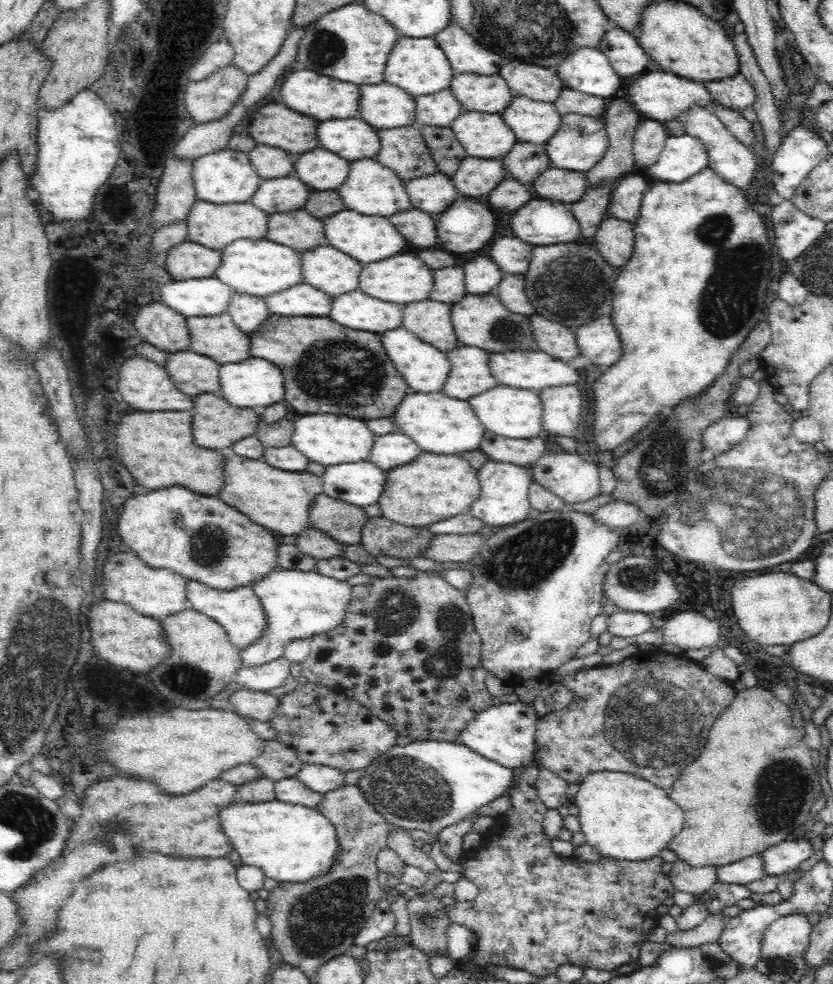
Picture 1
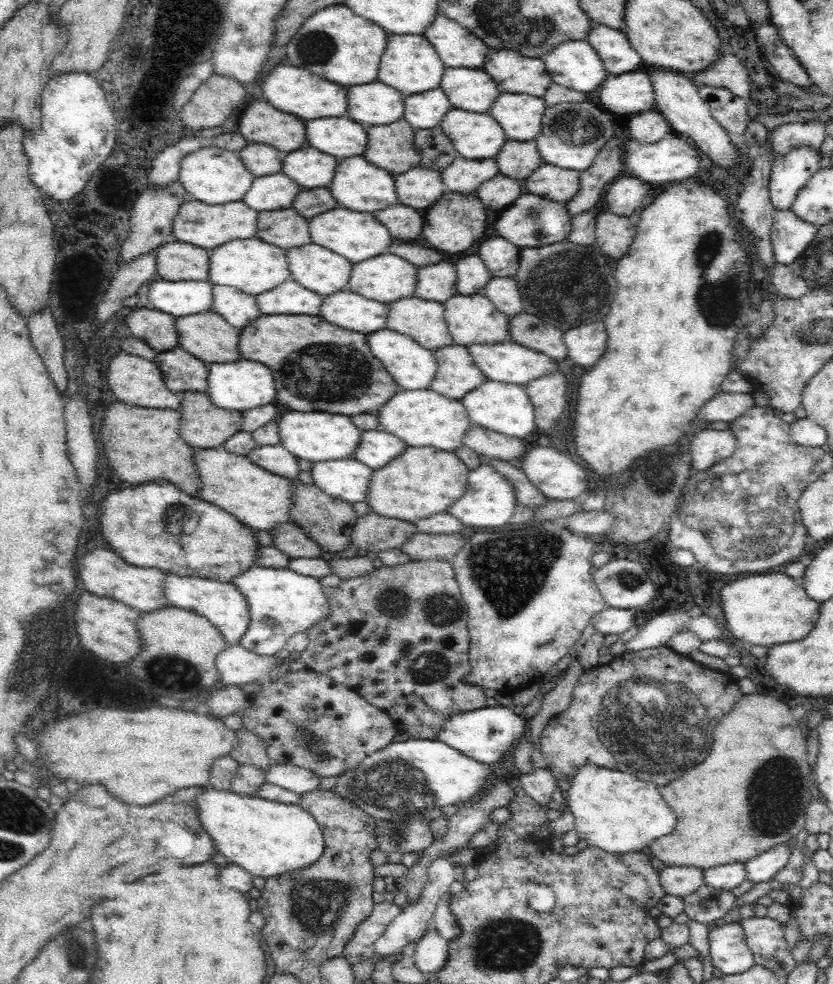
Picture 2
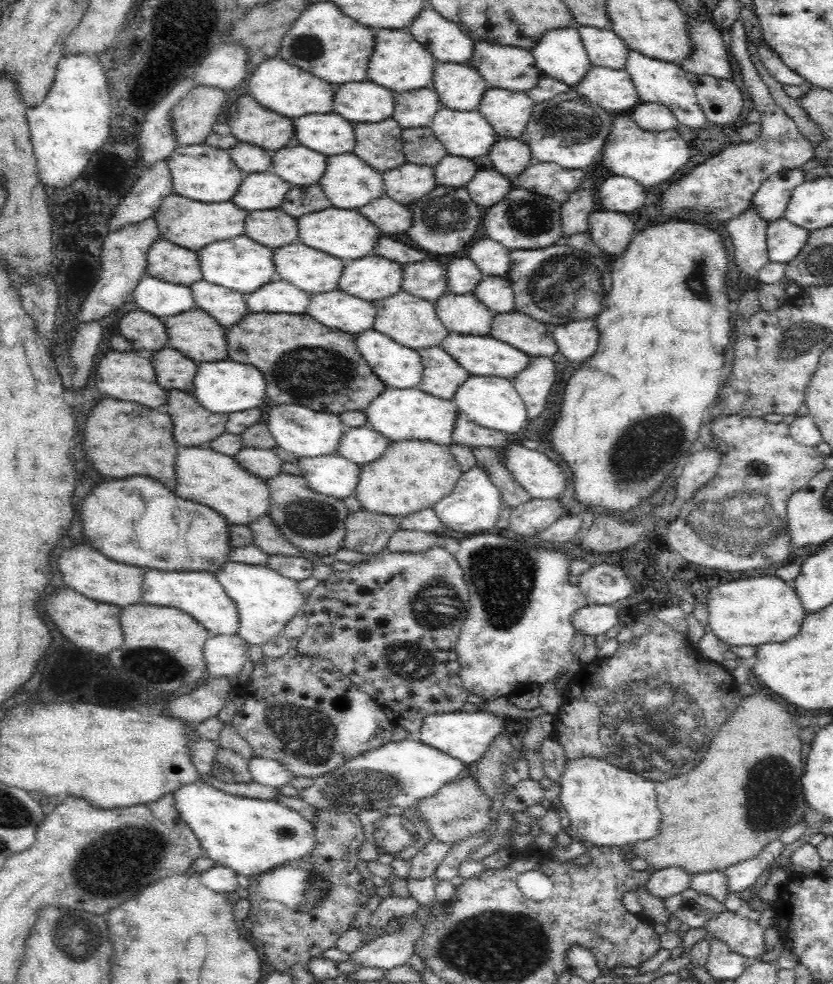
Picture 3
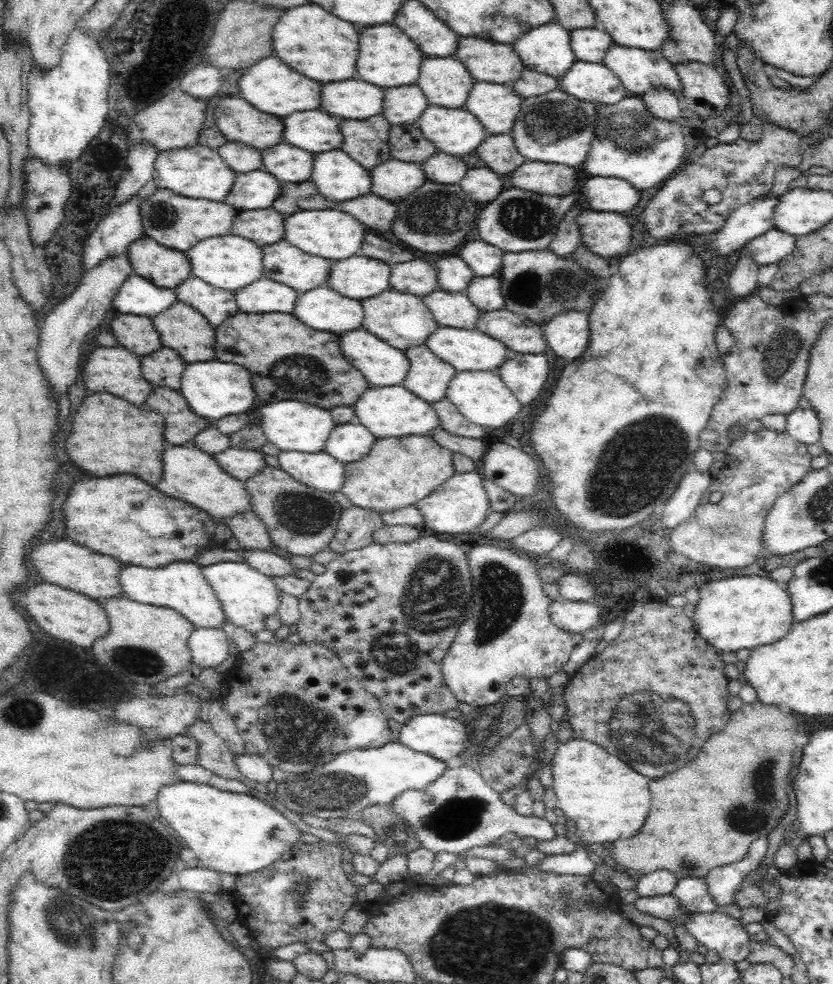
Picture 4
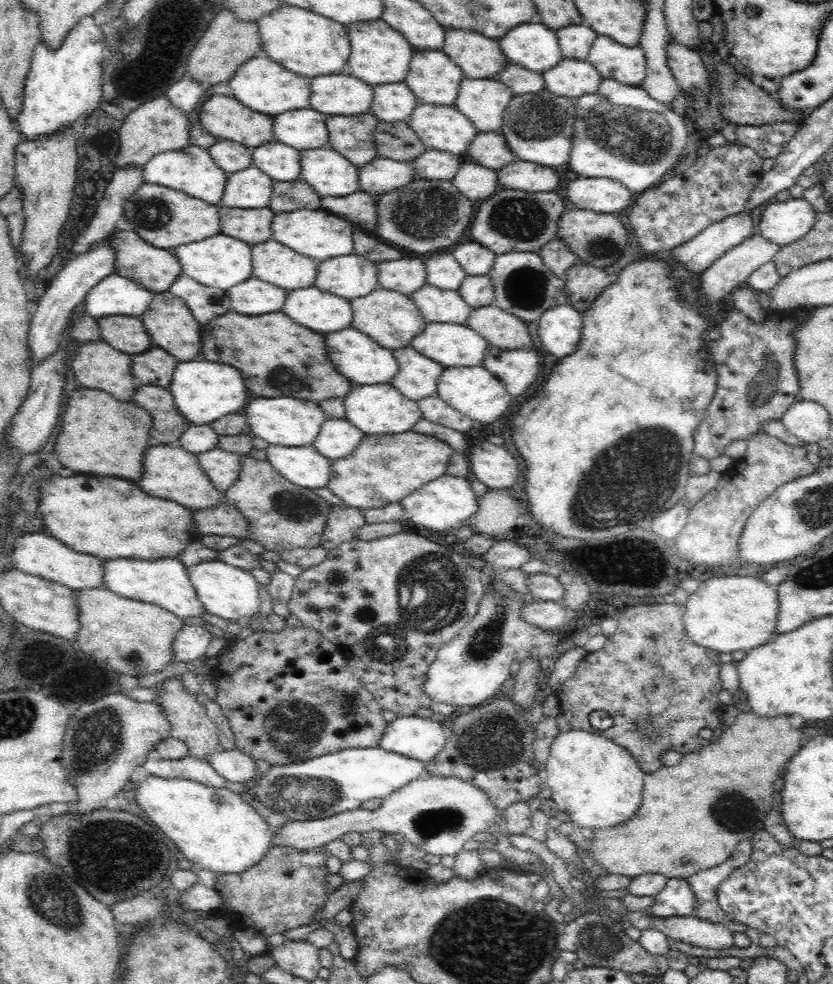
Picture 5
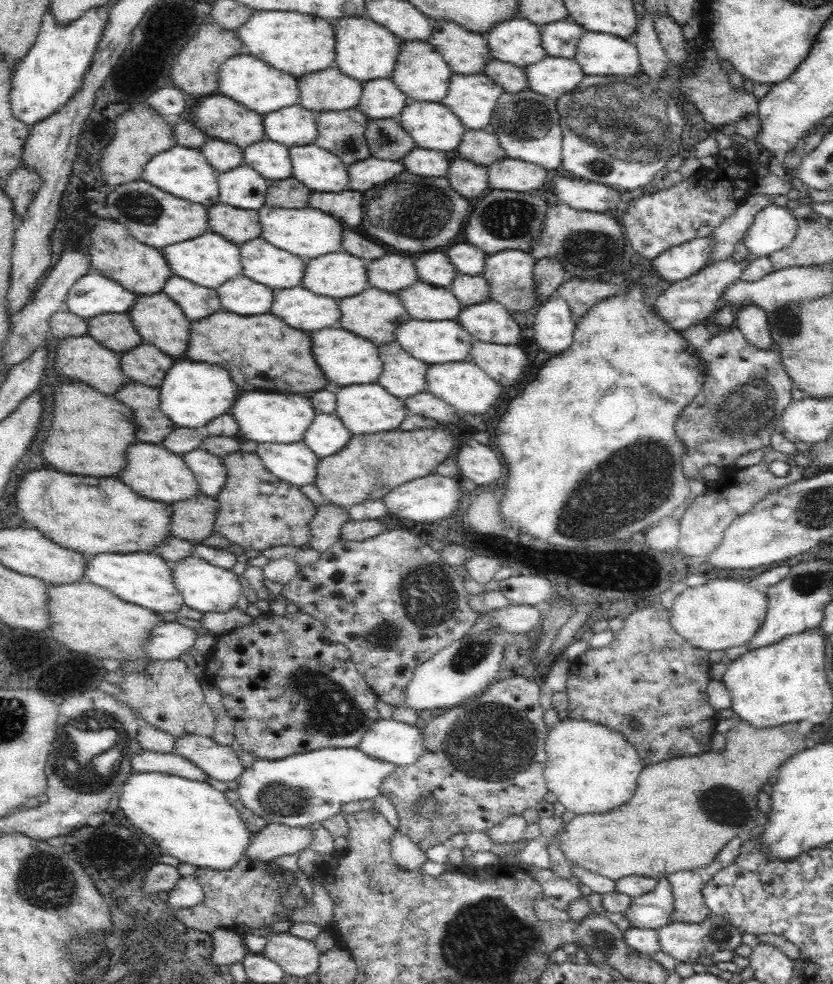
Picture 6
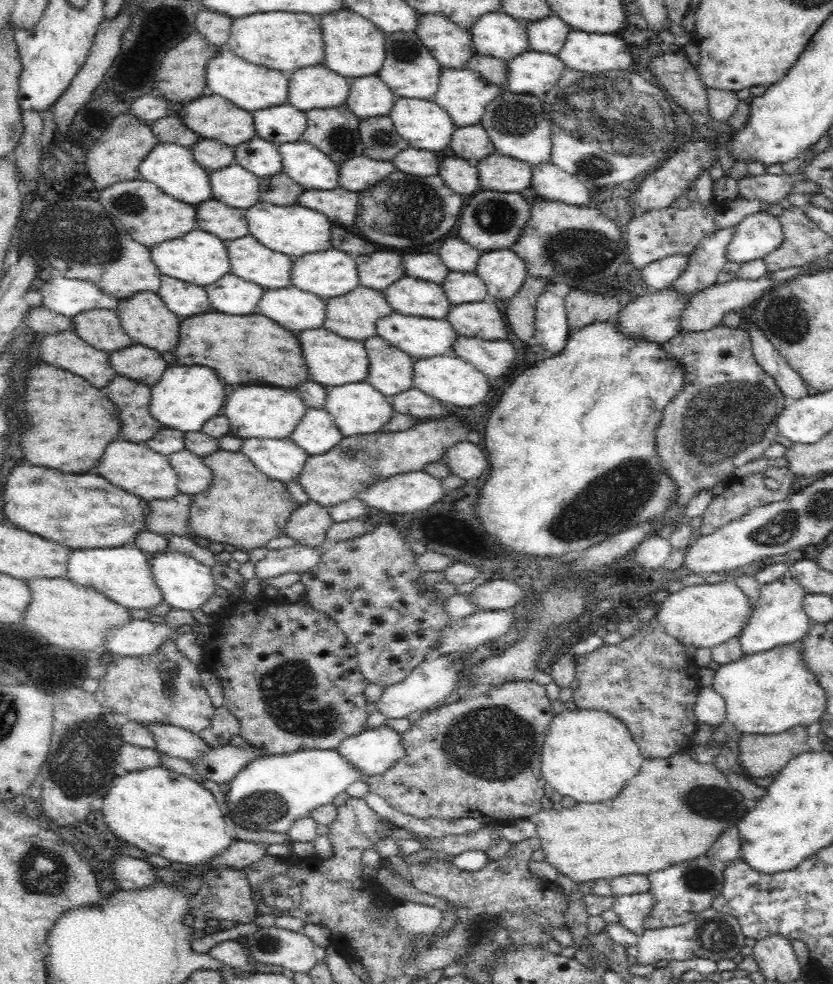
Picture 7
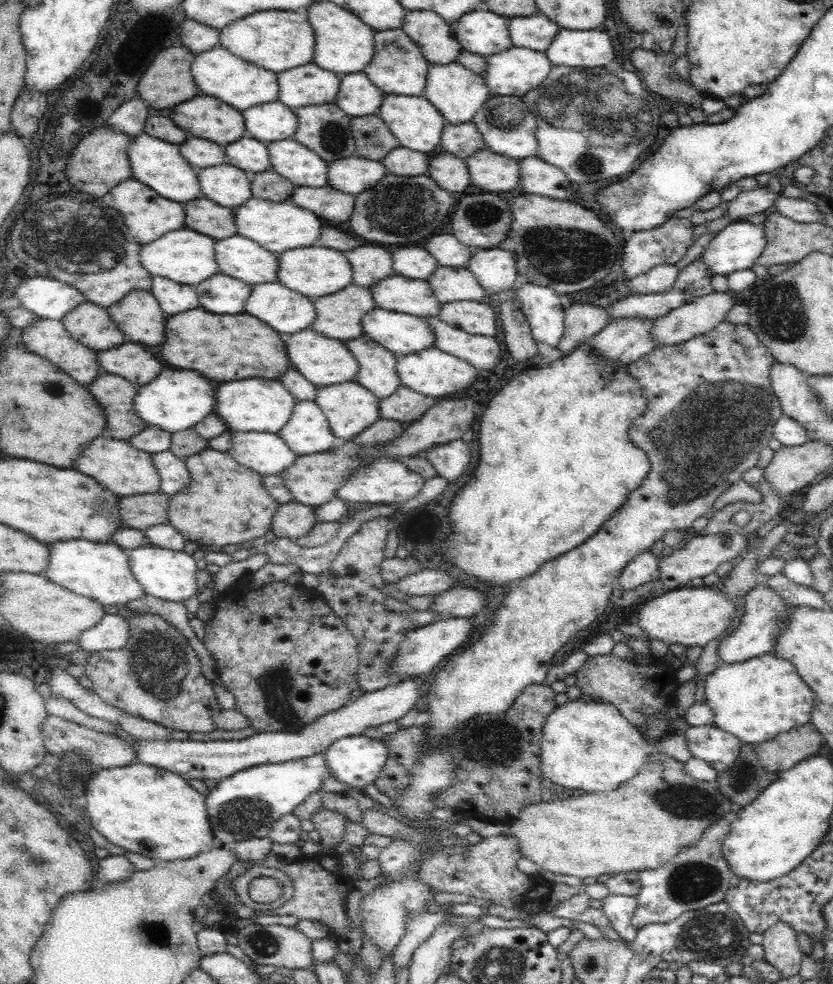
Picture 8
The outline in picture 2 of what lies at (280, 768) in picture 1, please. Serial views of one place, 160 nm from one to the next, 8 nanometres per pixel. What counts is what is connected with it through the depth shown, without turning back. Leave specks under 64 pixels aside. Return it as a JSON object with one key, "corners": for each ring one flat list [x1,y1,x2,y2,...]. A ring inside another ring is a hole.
{"corners":[[242,728,235,731,239,745,231,752,240,765,251,764,252,766,267,771,273,764,266,751,265,742,250,731]]}

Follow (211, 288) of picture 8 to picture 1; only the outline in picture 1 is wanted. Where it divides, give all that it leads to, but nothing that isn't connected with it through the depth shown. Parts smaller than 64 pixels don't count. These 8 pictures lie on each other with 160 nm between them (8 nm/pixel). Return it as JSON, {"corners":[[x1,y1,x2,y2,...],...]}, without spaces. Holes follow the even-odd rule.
{"corners":[[311,284,292,285,290,288,267,296,265,303,272,315,278,316,329,316,333,297]]}

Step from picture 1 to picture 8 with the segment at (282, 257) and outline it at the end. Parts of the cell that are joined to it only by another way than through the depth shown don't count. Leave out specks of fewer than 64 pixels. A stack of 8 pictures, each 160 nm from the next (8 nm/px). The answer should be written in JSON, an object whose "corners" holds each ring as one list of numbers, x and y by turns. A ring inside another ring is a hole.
{"corners":[[176,229,164,233,164,236,143,245,141,263,152,276,161,276,180,284,196,286,208,277,219,272,215,257,216,240,192,229]]}

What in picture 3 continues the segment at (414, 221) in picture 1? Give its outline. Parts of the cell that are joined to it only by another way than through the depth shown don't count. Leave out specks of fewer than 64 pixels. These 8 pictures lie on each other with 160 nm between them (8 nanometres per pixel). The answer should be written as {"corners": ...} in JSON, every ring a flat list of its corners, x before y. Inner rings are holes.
{"corners":[[388,196,365,204,358,209,361,215,366,216,384,234,407,234,408,227,413,223,410,206,400,204]]}

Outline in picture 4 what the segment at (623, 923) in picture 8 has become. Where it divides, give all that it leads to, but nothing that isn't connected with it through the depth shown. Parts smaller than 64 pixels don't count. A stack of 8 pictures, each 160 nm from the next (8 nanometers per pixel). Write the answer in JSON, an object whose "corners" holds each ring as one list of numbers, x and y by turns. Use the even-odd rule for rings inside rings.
{"corners":[[704,877,680,879,672,894,688,913,714,913,722,910,713,903]]}

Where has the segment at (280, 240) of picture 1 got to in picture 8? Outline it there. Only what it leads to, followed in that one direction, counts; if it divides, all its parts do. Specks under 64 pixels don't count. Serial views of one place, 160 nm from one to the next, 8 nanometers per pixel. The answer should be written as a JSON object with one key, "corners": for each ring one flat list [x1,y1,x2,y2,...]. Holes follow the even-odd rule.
{"corners":[[201,196,185,203,185,226,216,241,234,236,234,211]]}

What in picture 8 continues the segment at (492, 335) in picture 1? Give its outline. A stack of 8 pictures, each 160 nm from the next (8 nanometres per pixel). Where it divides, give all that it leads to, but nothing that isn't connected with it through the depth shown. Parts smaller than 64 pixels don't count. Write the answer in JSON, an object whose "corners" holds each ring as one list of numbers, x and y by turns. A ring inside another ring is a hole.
{"corners":[[394,274,377,281,369,289,377,307,394,313,422,318,438,317,440,314,442,304,425,280]]}

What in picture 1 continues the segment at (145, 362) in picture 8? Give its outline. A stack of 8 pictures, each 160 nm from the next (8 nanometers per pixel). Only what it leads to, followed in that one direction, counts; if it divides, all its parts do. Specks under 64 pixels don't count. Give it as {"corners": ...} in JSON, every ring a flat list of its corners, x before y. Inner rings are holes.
{"corners":[[188,350,169,355,166,372,180,392,188,396,220,394,220,368,208,356]]}

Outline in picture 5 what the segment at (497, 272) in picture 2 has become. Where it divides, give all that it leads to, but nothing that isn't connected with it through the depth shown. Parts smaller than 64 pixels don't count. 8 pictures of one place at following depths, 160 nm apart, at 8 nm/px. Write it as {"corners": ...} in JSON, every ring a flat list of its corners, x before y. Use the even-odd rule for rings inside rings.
{"corners":[[476,241,457,245,452,254,462,265,466,274,472,276,488,275,497,255]]}

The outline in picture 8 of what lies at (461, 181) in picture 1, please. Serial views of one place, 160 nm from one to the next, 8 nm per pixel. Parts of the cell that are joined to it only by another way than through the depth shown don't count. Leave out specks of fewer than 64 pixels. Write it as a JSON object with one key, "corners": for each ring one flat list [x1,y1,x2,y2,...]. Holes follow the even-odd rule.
{"corners":[[409,148,392,149,382,160,389,174,398,176,418,176,428,172,430,154,413,151]]}

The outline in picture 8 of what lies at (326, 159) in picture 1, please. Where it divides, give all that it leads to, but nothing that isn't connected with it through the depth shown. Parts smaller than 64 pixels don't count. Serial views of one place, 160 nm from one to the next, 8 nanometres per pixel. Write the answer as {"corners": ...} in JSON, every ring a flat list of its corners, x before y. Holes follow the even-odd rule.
{"corners":[[244,136,224,146,226,163,236,166,246,174,272,172,267,143,251,136]]}

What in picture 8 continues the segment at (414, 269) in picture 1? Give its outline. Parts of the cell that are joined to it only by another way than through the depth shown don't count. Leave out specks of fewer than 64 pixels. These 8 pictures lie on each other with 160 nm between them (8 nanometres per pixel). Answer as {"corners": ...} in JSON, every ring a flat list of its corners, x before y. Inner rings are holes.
{"corners":[[316,244,306,248,288,249,277,257,277,280,280,281,280,284,312,299,336,294,353,282,353,272,349,260,345,253,336,249]]}

